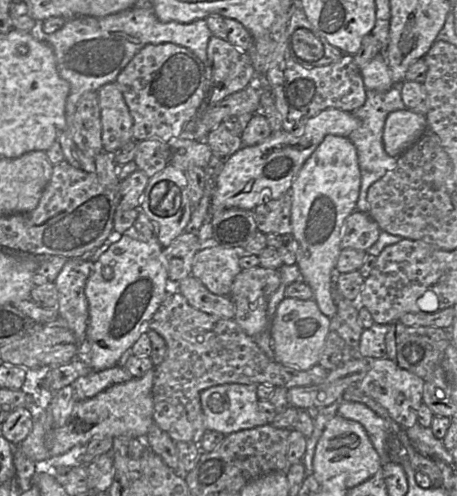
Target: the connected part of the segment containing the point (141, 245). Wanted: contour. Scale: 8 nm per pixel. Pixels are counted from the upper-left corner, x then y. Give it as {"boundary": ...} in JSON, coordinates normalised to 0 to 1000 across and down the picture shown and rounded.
{"boundary":[[[289,466],[274,468],[265,482],[243,492],[204,532],[186,575],[186,597],[193,607],[193,653],[188,685],[173,696],[173,724],[193,732],[204,748],[221,748],[258,734],[267,714],[319,667],[324,647],[341,629],[363,595],[363,575],[379,579],[359,534],[357,498],[341,476],[324,484],[293,478]]]}

